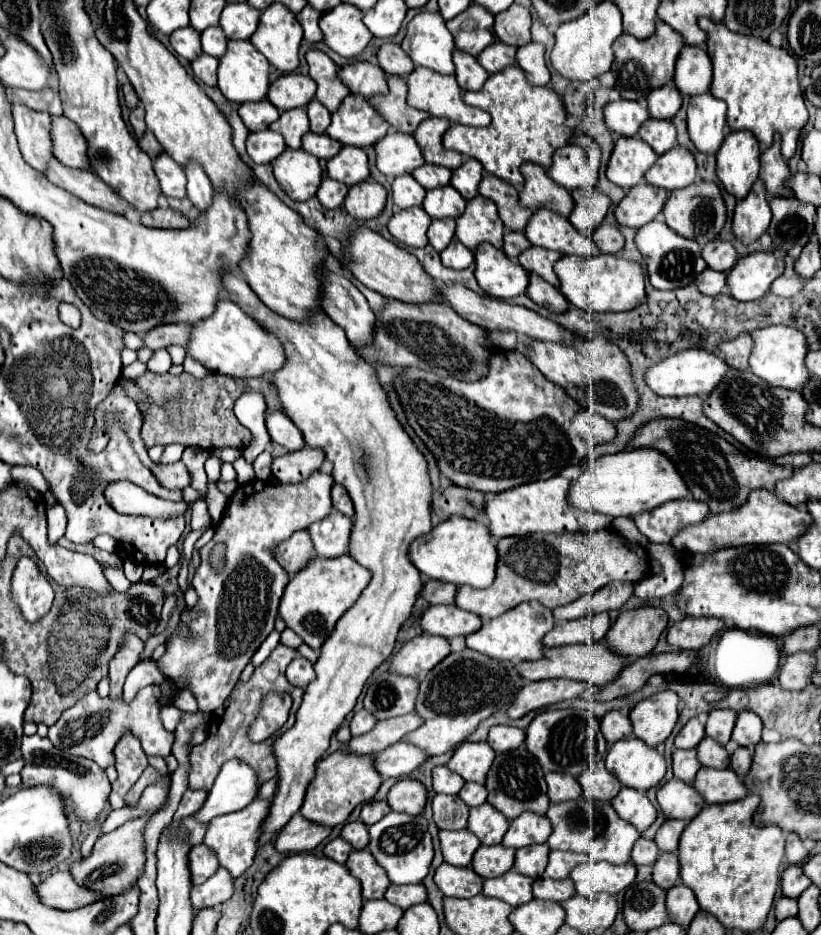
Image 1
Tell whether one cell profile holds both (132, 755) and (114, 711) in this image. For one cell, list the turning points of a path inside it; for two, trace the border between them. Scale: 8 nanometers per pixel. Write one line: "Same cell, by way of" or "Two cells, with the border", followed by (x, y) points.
Two cells, with the border (115, 764), (116, 759), (113, 751), (117, 741), (119, 741), (126, 730), (130, 730), (130, 732), (136, 735), (142, 750), (148, 756)

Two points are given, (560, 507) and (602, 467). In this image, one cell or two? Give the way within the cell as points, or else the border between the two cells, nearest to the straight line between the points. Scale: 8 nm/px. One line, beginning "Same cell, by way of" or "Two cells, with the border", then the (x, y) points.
Two cells, with the border (570, 482), (568, 498), (569, 503), (571, 503), (571, 505), (581, 508), (582, 510), (595, 510), (599, 513), (610, 515), (613, 518)

